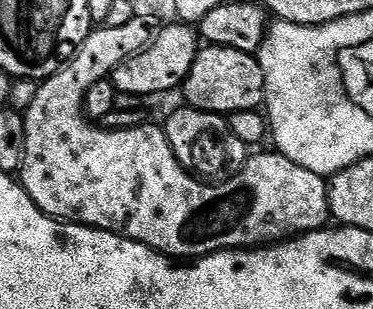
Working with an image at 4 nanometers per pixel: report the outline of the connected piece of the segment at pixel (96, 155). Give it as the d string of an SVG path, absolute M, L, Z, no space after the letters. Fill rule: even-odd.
M135 16L124 27L95 28L82 40L82 45L79 46L73 58L66 62L62 69L39 84L35 98L32 99L31 105L27 107L22 119L24 123L24 153L20 170L20 184L26 190L26 194L34 200L39 211L60 221L76 225L88 225L92 229L103 229L109 233L116 233L119 237L127 237L140 242L141 245L147 245L149 249L155 249L158 253L165 253L171 259L197 259L206 257L209 253L220 253L228 249L265 247L279 241L300 237L303 233L315 233L318 229L327 228L328 222L331 220L328 191L326 190L327 178L308 171L308 167L300 167L300 163L292 163L292 159L288 159L282 153L269 151L270 153L258 153L255 157L254 154L247 156L244 167L239 173L219 180L217 183L207 183L205 180L195 177L194 174L187 173L185 167L174 158L174 152L166 138L165 128L158 126L157 129L151 123L145 123L132 129L103 129L88 120L86 114L82 111L82 100L88 91L88 87L92 87L92 83L97 81L107 80L120 62L135 53L142 52L147 45L153 43L159 28L159 22L155 18Z

